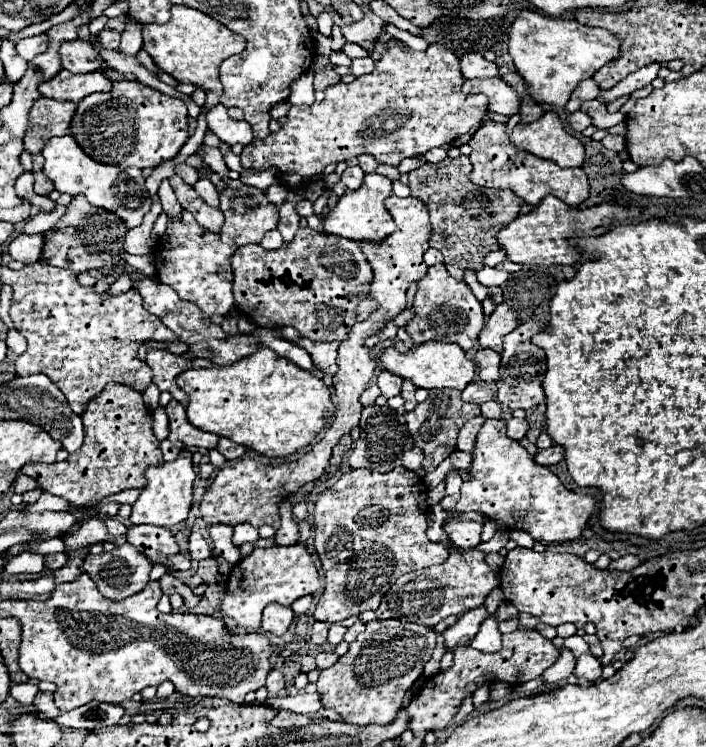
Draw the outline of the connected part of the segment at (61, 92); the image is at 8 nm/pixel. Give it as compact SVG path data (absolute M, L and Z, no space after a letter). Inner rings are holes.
M60 70L52 80L40 84L40 94L54 100L80 102L88 94L106 92L110 88L112 88L112 82L100 70L90 74L72 74L72 72Z

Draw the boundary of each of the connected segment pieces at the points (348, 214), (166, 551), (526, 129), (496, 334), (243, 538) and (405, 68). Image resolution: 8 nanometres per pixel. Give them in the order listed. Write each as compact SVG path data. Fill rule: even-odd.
M366 174L364 182L358 190L344 194L338 204L330 210L330 214L324 220L324 232L326 234L336 234L352 240L370 240L378 242L386 238L390 232L394 232L394 220L390 212L384 206L384 200L392 194L392 180L380 174Z
M130 526L126 540L148 556L152 564L164 564L166 556L178 552L178 544L168 528L162 526Z
M548 110L542 114L542 118L530 122L530 124L518 124L510 140L516 148L522 148L538 158L554 160L562 168L574 168L584 164L584 146L582 142L568 134L558 118L556 112Z
M498 304L494 312L486 318L486 324L482 326L482 332L478 334L478 344L482 348L492 348L496 352L502 352L502 338L512 332L518 326L516 316L506 304Z
M240 522L234 526L234 536L232 536L234 546L240 546L242 542L256 542L258 538L260 538L258 530L250 522Z
M400 40L386 42L386 52L376 60L376 68L370 74L358 76L352 84L336 84L324 90L324 100L310 106L292 106L286 124L274 132L262 144L244 146L240 160L244 168L266 170L270 166L284 174L284 184L296 188L306 182L306 178L322 174L322 170L332 162L344 162L358 154L372 154L378 162L398 166L402 158L422 156L430 148L446 146L468 134L478 126L488 108L488 100L482 94L462 94L460 86L464 76L460 74L460 58L446 46L432 42L424 52L416 52Z

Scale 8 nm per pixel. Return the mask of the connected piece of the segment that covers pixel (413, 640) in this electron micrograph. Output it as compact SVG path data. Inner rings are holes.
M372 620L366 630L350 644L340 660L322 670L316 682L322 706L336 710L344 722L368 726L390 724L402 708L402 696L418 680L424 664L436 646L432 628L406 620Z

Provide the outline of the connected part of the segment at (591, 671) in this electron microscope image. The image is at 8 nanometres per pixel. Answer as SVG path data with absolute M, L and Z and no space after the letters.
M582 654L576 660L576 668L574 668L574 676L582 682L594 682L600 678L602 666L598 662L598 658L594 658L592 654Z

